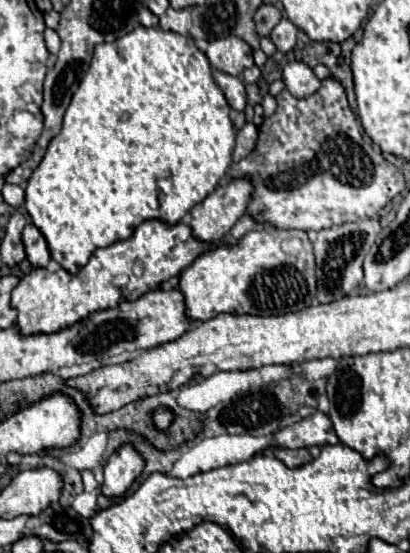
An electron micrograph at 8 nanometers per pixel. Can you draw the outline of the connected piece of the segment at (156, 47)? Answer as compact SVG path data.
M136 27L132 33L112 41L112 43L100 43L94 47L90 69L86 71L84 79L78 85L78 91L72 95L72 103L64 113L64 125L62 131L50 141L48 151L38 165L38 169L32 173L28 187L26 187L26 209L32 217L32 223L40 229L40 233L46 237L50 255L56 263L62 265L68 273L78 273L98 247L108 247L116 241L128 239L132 231L150 219L158 219L166 225L176 225L184 219L184 215L200 203L206 195L210 195L218 181L224 177L228 167L232 165L232 153L234 153L234 139L236 129L230 119L230 105L224 99L224 93L212 79L212 69L202 51L196 49L192 37L184 37L172 31L164 31L160 27Z

